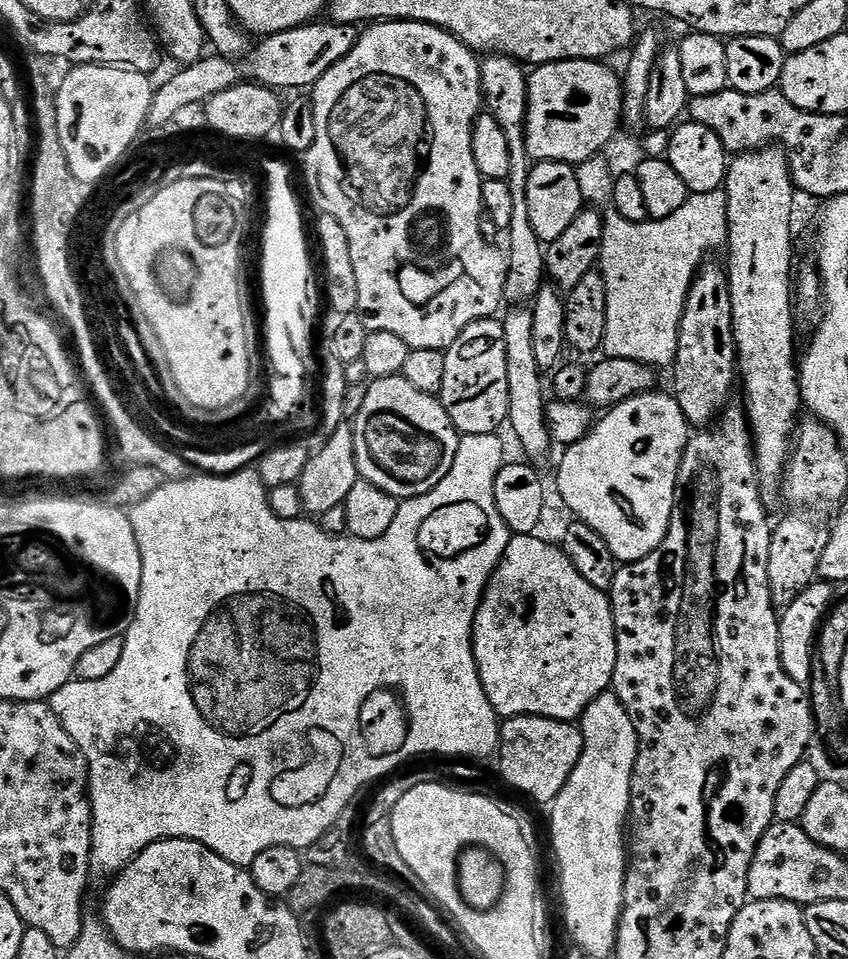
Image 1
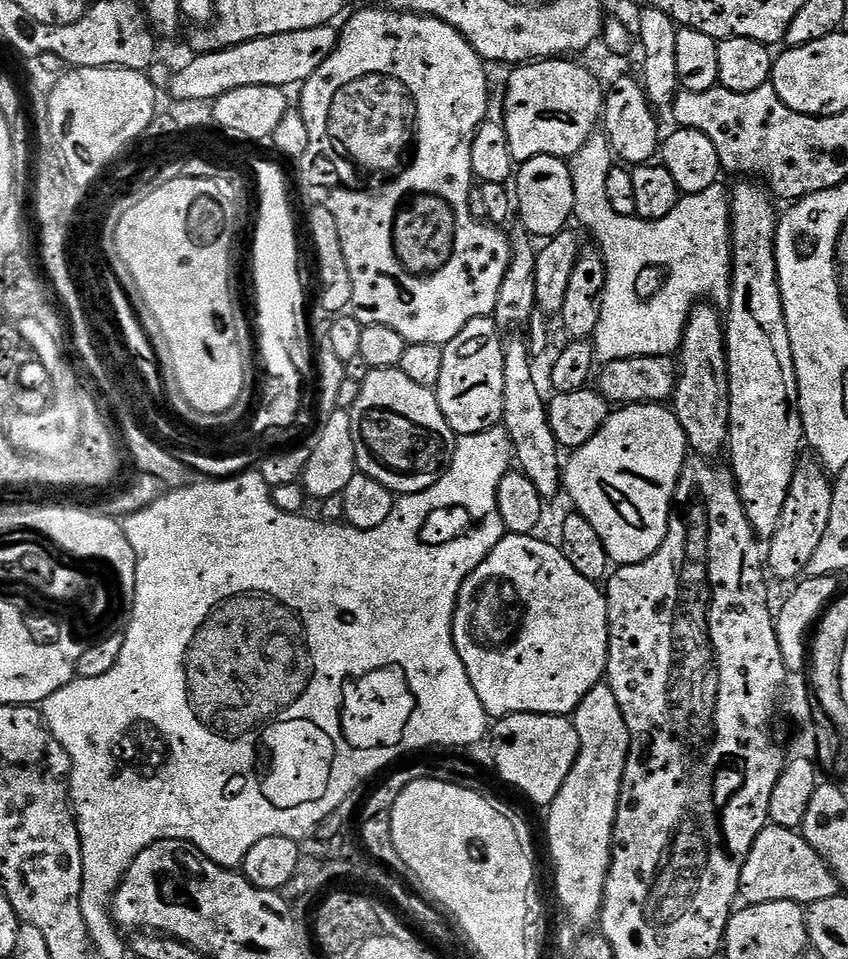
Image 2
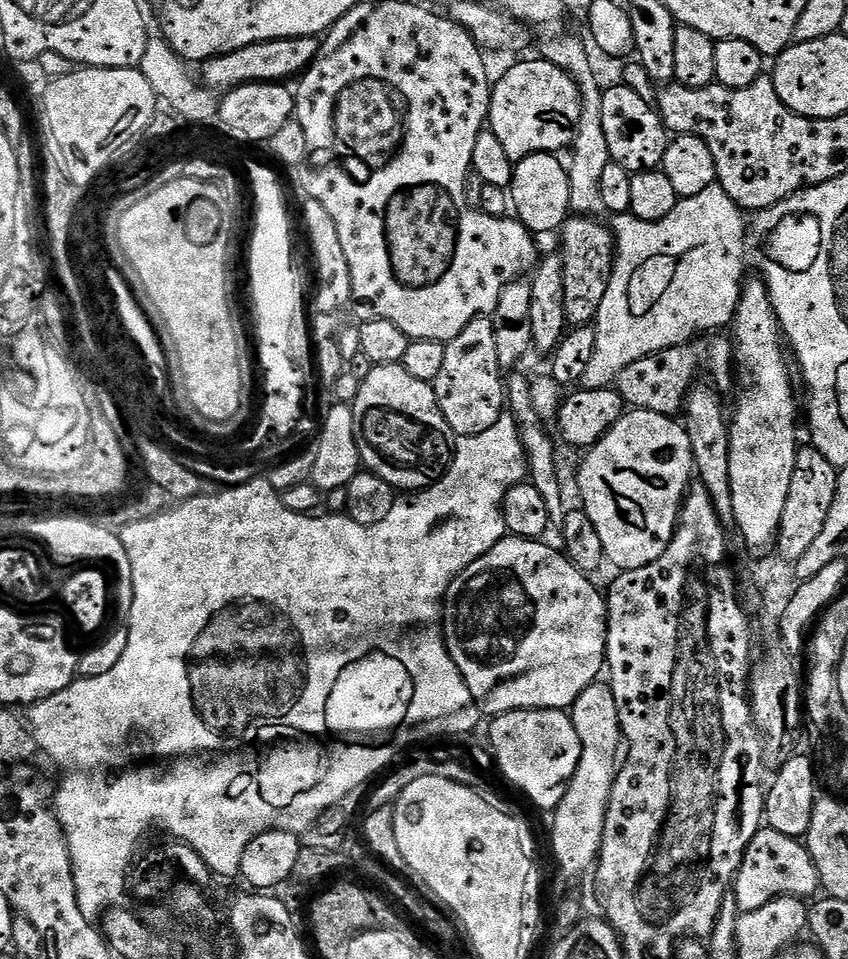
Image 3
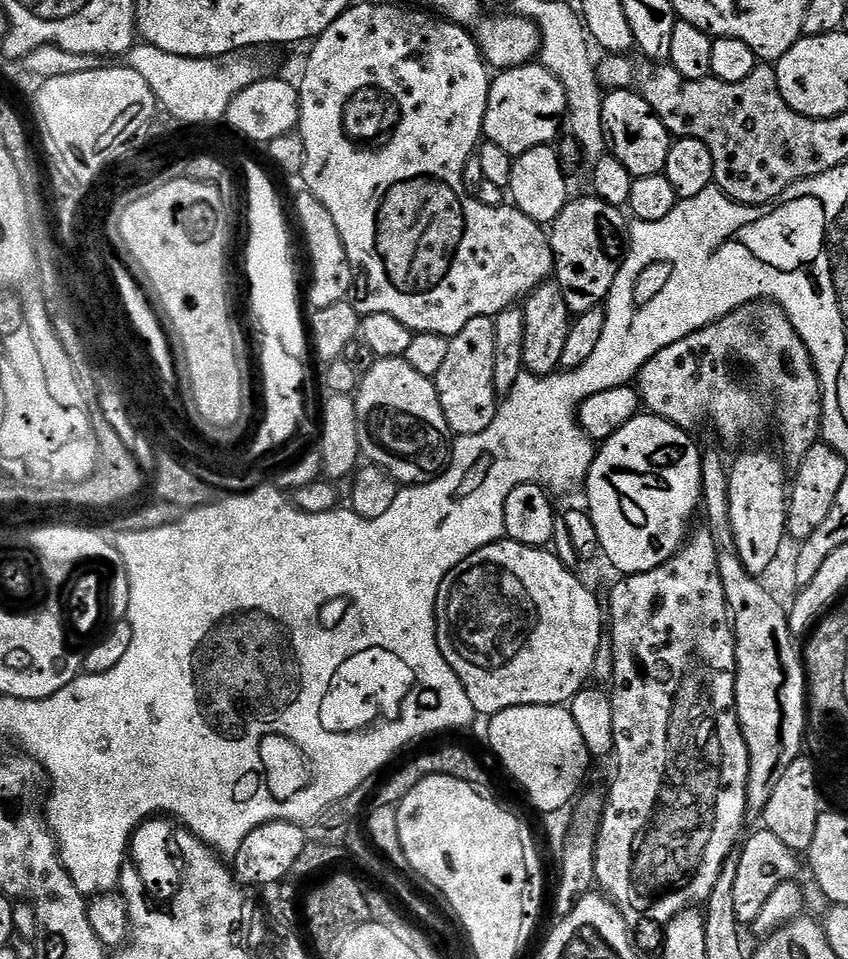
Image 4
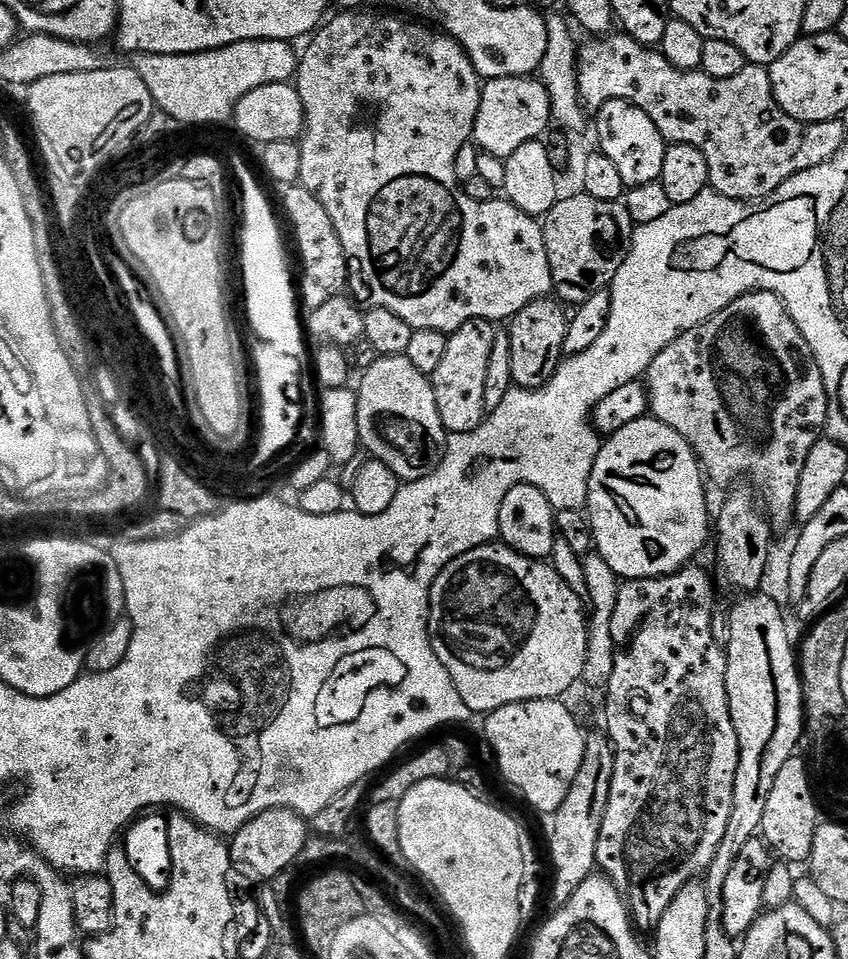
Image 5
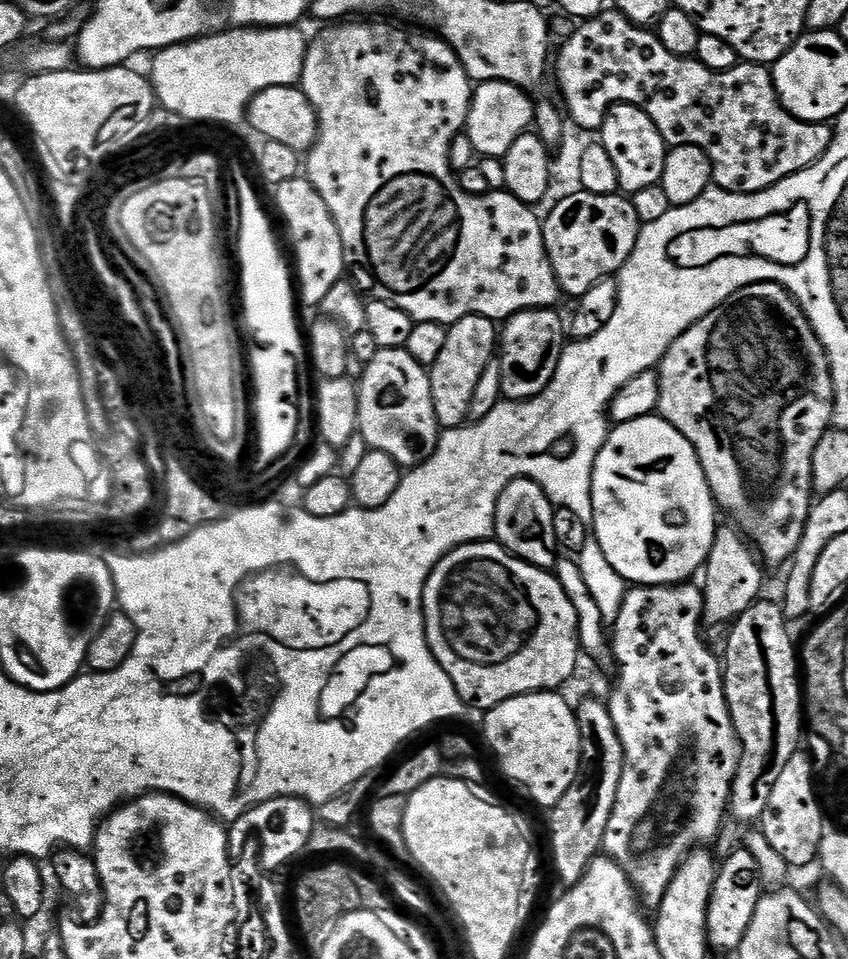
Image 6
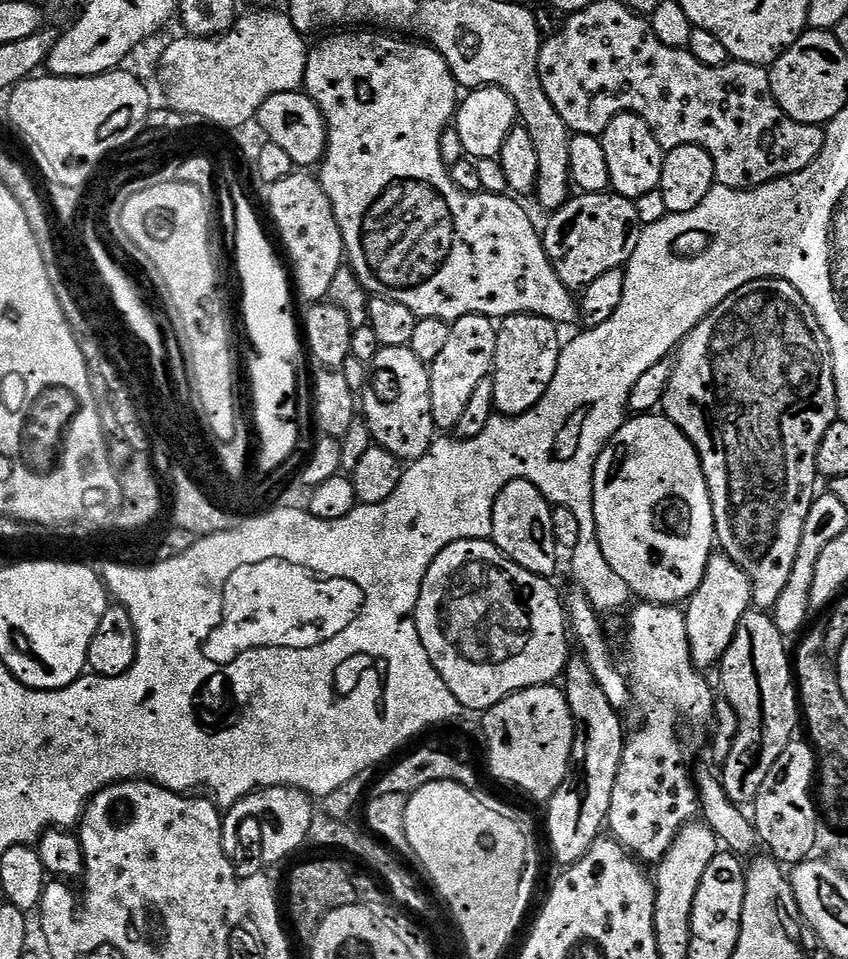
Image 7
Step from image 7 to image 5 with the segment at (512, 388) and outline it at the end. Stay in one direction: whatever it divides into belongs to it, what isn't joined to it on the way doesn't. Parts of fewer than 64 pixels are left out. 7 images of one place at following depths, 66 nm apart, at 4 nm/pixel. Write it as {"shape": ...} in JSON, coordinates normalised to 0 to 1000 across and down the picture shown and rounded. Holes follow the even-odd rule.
{"shape":[[[656,311],[631,313],[605,330],[601,335],[604,352],[604,399],[610,405],[637,405],[658,386],[666,374],[665,358],[670,347],[671,326]]]}

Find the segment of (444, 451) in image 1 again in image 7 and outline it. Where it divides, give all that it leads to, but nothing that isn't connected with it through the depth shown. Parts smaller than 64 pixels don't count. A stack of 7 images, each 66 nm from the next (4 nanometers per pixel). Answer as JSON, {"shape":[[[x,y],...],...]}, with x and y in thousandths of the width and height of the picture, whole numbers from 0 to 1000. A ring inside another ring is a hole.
{"shape":[[[449,363],[448,368],[439,374],[434,392],[434,401],[427,413],[427,436],[434,441],[440,460],[460,473],[465,473],[473,482],[485,482],[498,478],[502,469],[517,458],[517,447],[507,428],[507,394],[506,381],[499,380],[486,367],[485,363]]]}

